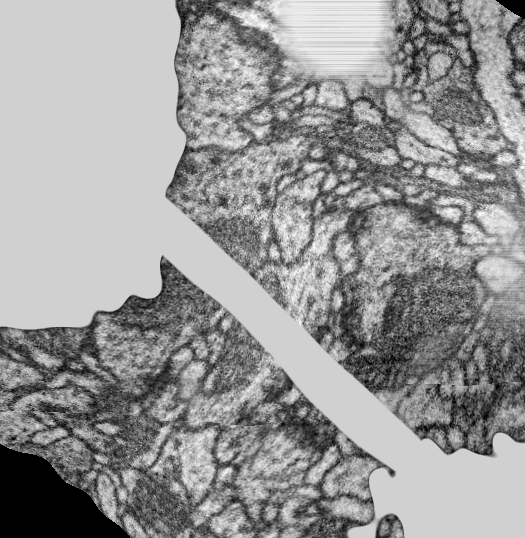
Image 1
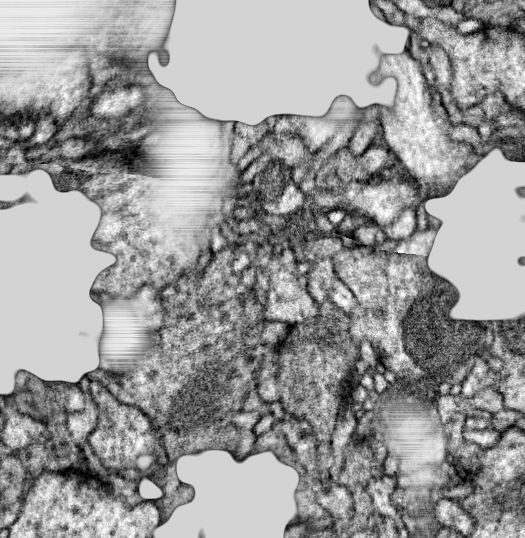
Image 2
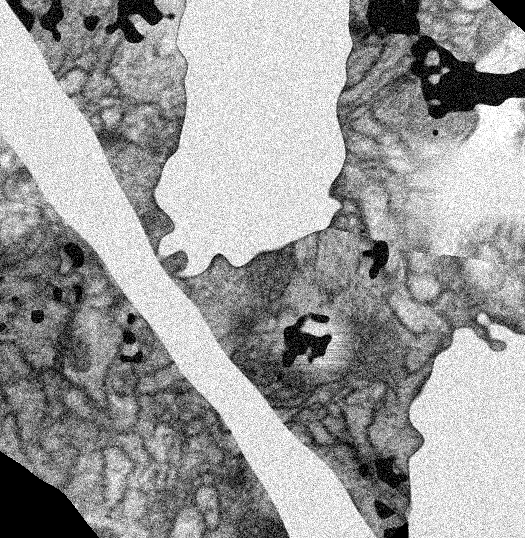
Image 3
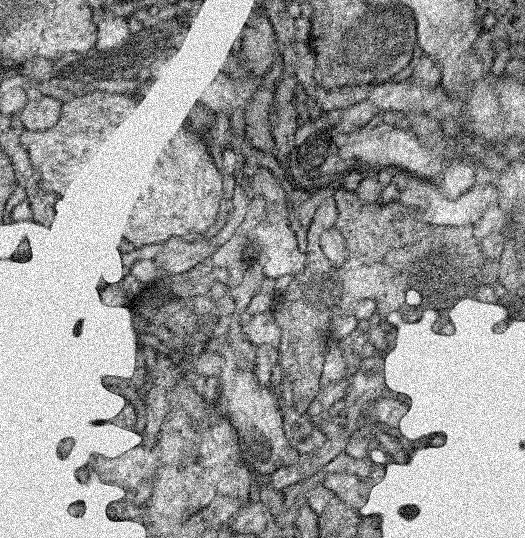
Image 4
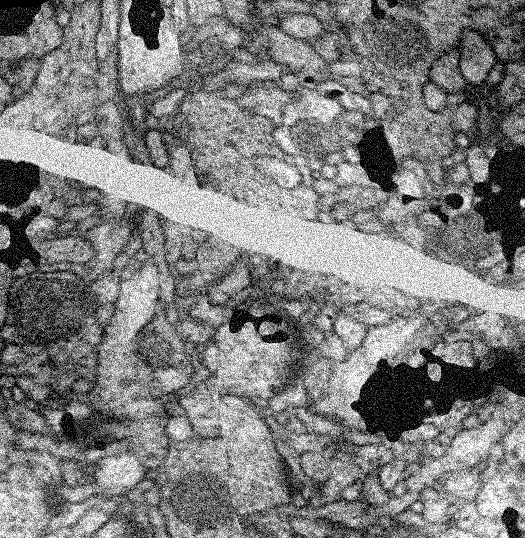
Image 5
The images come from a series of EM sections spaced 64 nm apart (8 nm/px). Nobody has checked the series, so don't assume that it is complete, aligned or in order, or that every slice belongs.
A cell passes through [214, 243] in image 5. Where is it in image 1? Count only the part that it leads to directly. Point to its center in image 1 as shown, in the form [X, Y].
[412, 292]

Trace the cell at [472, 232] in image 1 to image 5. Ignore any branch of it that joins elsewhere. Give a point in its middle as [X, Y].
[158, 154]

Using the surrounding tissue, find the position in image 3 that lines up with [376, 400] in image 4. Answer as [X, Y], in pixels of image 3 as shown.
[195, 416]

